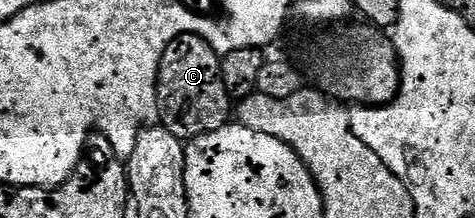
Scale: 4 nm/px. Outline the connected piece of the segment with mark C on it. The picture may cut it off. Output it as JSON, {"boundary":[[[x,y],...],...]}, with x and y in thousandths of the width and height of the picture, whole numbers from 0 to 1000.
{"boundary":[[[396,147],[356,193],[339,266],[326,454],[331,550],[381,647],[400,651],[423,615],[469,587],[488,546],[491,463],[474,413],[474,376],[465,376],[463,271],[438,183]]]}

